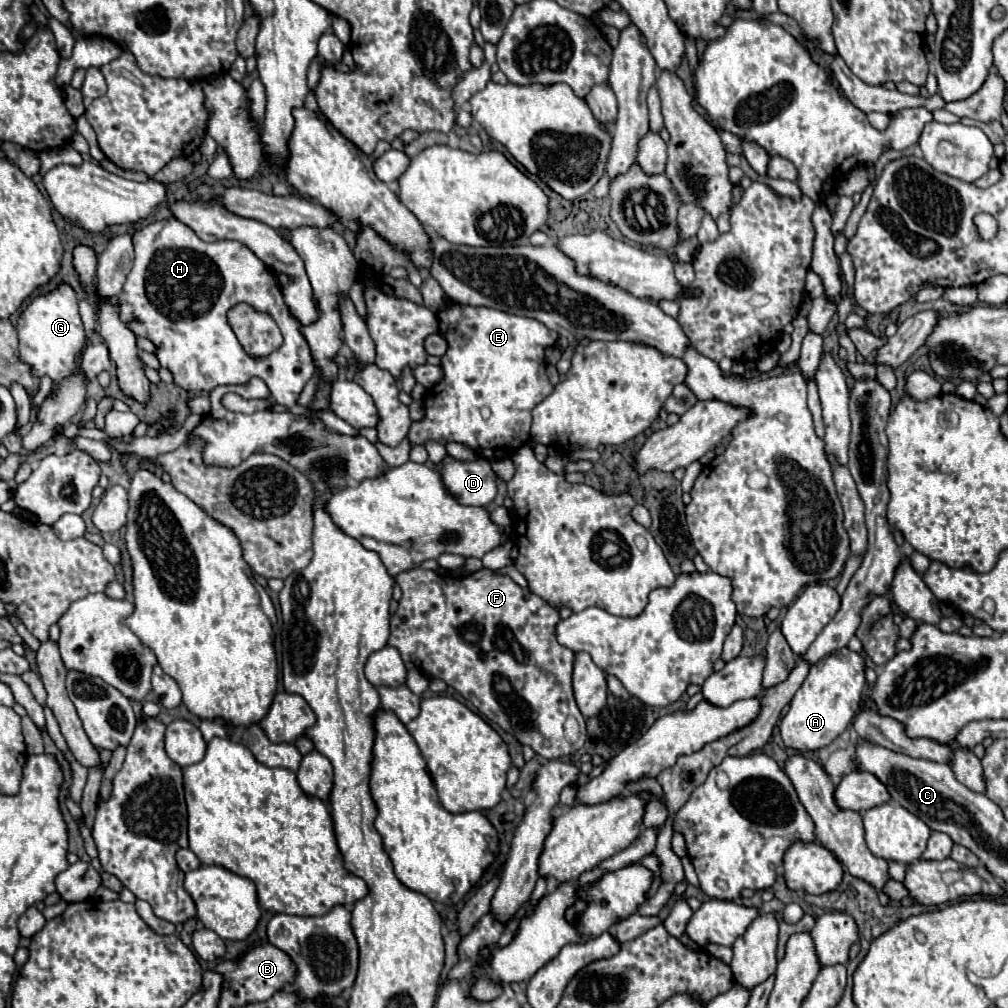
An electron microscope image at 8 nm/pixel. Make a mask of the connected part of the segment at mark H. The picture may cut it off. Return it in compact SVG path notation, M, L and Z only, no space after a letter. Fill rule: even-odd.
M175 218L153 222L133 234L135 260L127 276L123 292L117 298L117 312L123 324L127 324L137 336L145 336L155 344L155 356L159 364L173 374L173 382L187 392L209 392L221 384L241 384L249 378L263 378L271 390L271 402L293 408L305 384L317 372L309 344L301 334L301 324L285 306L281 286L275 272L267 268L245 244L237 240L203 242L185 224ZM237 302L249 302L255 310L267 312L279 324L283 334L283 346L267 358L253 360L245 354L237 336L227 322L227 310Z

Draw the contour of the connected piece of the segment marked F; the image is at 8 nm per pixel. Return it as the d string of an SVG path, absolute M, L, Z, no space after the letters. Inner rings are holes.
M417 568L409 570L409 574L399 574L397 584L403 596L391 616L389 646L397 648L401 658L403 652L407 652L409 660L429 678L439 678L447 686L453 686L487 720L499 724L505 732L513 734L521 744L531 746L547 760L563 758L587 740L585 718L573 700L571 672L575 654L557 642L555 626L561 618L553 606L515 584L509 576L491 574L487 568L461 578L443 578L437 572ZM569 714L575 716L581 730L579 740L573 744L567 742L563 734L563 724Z

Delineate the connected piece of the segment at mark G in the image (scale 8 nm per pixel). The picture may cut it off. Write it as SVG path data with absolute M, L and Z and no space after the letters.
M61 282L55 290L35 296L21 312L17 320L17 332L21 360L29 362L39 378L47 374L57 382L61 374L71 374L73 366L77 366L77 354L85 348L85 328L79 316L77 292L67 282Z

